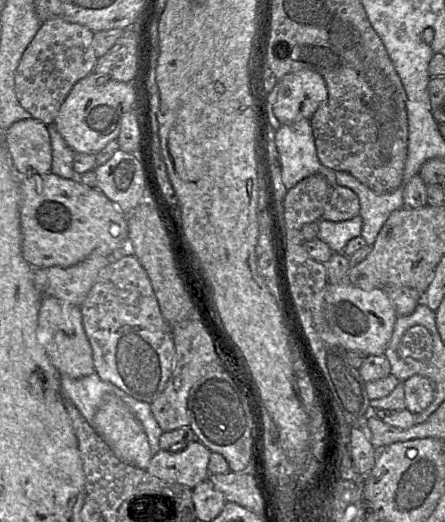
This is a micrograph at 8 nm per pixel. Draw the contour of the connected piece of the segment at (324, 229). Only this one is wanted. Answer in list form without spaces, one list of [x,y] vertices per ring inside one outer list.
[[[360,216],[340,222],[320,220],[318,224],[318,239],[326,243],[334,253],[343,252],[348,241],[359,237],[362,230]]]

